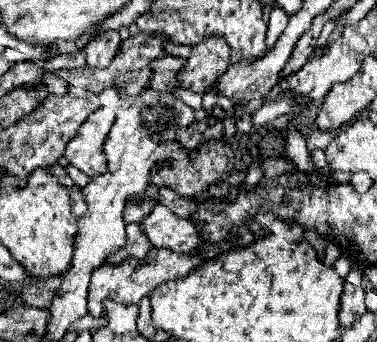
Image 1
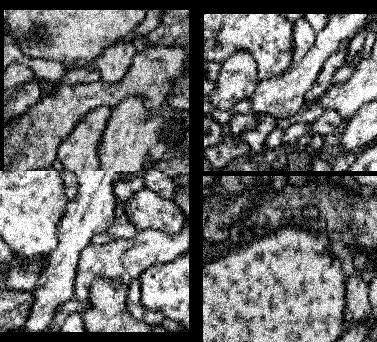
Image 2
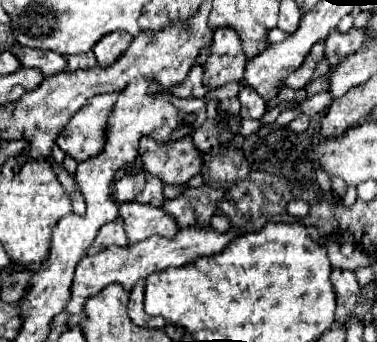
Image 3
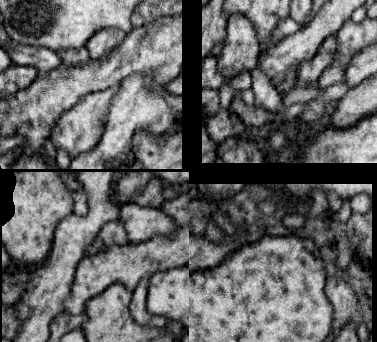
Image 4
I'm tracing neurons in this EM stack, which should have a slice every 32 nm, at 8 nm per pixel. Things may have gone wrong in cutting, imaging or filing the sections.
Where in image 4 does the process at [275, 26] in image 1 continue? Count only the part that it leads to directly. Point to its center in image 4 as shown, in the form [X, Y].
[301, 3]

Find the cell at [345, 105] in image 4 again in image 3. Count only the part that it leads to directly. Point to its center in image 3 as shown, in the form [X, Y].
[352, 110]

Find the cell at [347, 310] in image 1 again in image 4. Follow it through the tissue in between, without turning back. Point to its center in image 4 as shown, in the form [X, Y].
[343, 297]

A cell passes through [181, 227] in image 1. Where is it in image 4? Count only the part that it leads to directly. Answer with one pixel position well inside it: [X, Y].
[142, 224]

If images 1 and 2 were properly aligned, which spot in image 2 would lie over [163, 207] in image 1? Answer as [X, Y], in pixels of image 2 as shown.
[152, 190]

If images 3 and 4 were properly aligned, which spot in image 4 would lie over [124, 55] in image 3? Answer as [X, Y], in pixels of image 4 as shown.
[117, 53]

